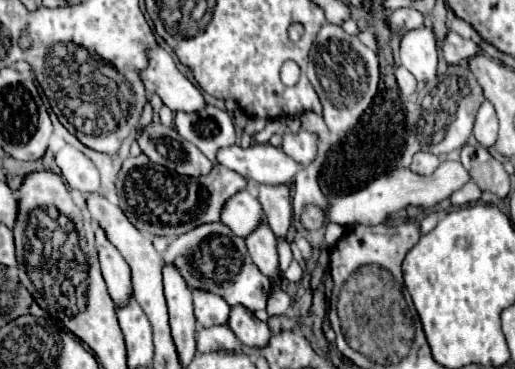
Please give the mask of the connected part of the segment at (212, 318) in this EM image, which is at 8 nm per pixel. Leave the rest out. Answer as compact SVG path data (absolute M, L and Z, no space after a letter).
M194 290L194 310L196 320L204 328L212 326L224 326L230 318L230 306L224 298L218 298L218 294L202 294L202 290Z

